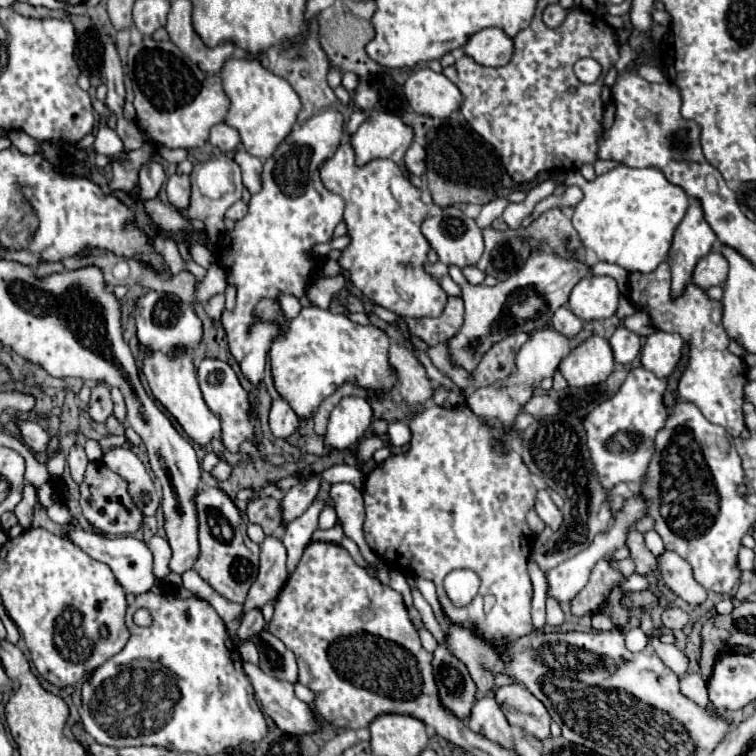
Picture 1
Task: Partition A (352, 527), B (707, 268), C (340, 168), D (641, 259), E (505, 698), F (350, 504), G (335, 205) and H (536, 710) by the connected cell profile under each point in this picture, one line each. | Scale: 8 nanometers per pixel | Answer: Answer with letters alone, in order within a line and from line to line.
A F
B
C
D
E H
G

